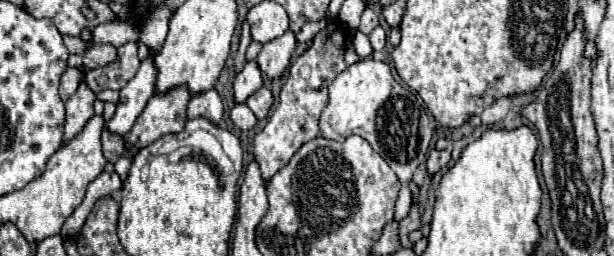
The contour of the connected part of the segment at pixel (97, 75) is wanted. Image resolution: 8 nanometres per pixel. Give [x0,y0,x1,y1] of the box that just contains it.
[84,43,140,93]

